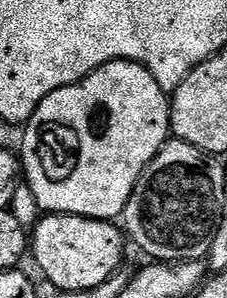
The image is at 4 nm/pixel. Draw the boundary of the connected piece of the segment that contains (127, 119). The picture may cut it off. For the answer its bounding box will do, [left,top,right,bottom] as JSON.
[18,59,172,220]

